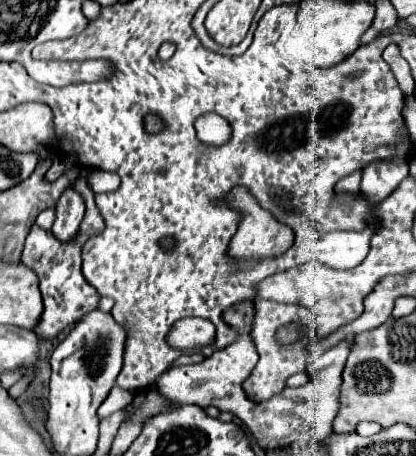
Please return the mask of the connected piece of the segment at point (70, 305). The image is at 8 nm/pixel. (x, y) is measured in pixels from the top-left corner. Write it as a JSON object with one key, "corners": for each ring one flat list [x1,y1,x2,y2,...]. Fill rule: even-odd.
{"corners":[[81,169,81,173,79,173,79,177,74,184,75,190,85,201,86,211,83,223,79,227,77,235,73,237,73,241,69,241,69,243,57,241,51,231,45,231,37,225,31,227,27,241,25,241,21,261,39,275,39,289,41,289,41,295,43,295,41,321,37,321,37,327,33,327,33,333,37,333,39,339,55,339,63,329,75,325,77,321,81,321,81,317,95,311,97,305,99,305,99,299,101,299,99,293,85,281,85,277,81,273,81,247,83,247,83,243,89,237,101,233,103,227,105,227,103,217,101,217,97,203,95,203,95,195,87,182,88,173,89,169]]}

